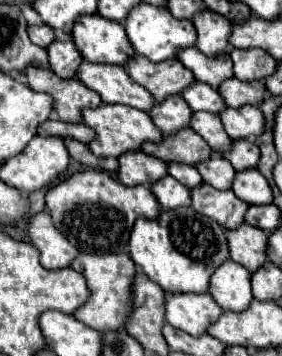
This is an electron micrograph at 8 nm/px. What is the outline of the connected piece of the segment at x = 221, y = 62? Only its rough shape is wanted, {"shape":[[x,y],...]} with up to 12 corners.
{"shape":[[196,47],[182,49],[178,59],[196,81],[218,89],[234,77],[228,53],[202,55]]}

